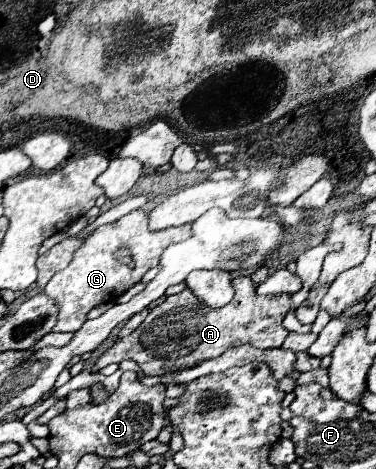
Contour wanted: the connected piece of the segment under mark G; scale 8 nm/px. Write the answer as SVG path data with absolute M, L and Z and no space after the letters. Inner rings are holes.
M133 210L113 224L99 226L75 252L71 264L57 272L45 286L45 292L59 302L59 320L57 326L53 326L53 332L77 332L87 320L91 308L109 302L109 298L119 298L133 284L141 282L149 268L158 265L162 252L169 244L186 240L190 236L191 226L185 225L151 232L147 228L147 214L143 210ZM119 246L127 246L131 250L135 260L133 268L123 266L115 258L115 250L119 250Z

